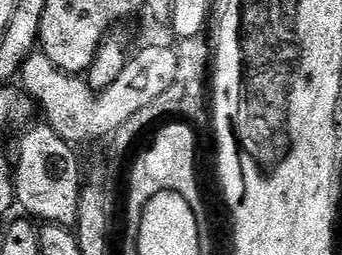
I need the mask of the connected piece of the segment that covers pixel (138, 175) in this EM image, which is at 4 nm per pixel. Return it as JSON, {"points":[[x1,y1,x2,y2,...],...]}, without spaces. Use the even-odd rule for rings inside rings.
{"points":[[173,122,170,126,162,125,153,143,138,156,129,170,129,191,127,197,133,201,133,210,123,210,123,222,133,222,133,232,139,228,137,214,143,216,143,208,153,198,153,190,161,192,161,186,169,190,187,188,199,181,197,175,197,134,189,126,181,122]]}

